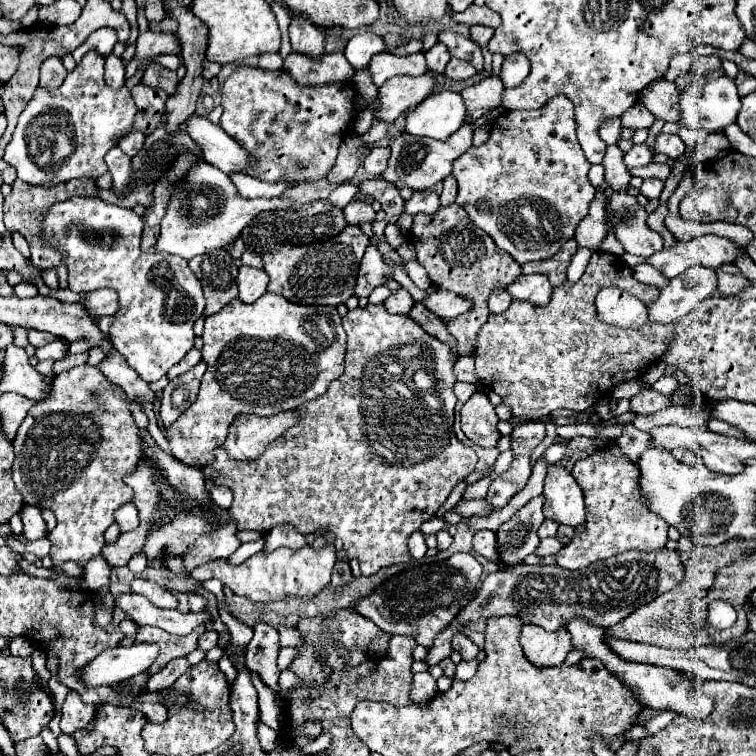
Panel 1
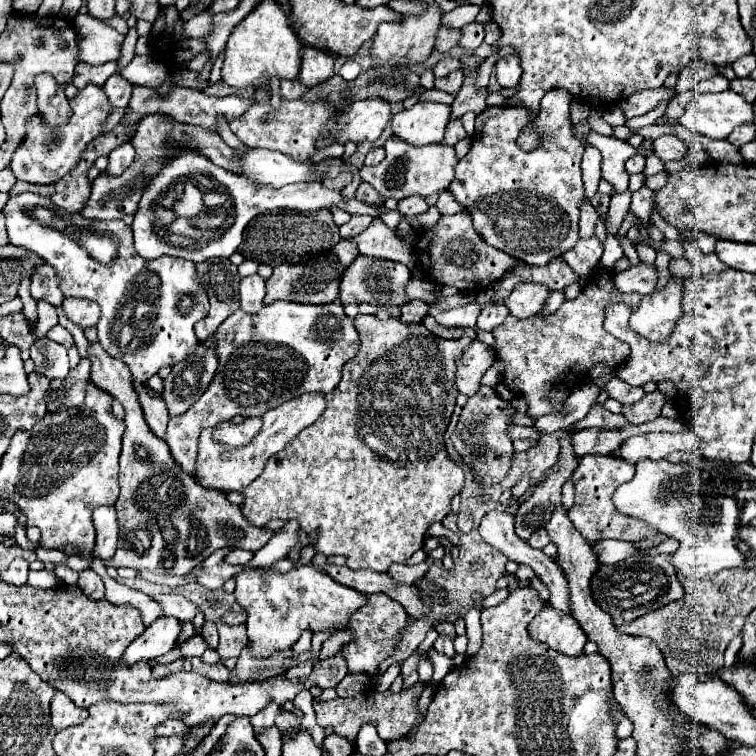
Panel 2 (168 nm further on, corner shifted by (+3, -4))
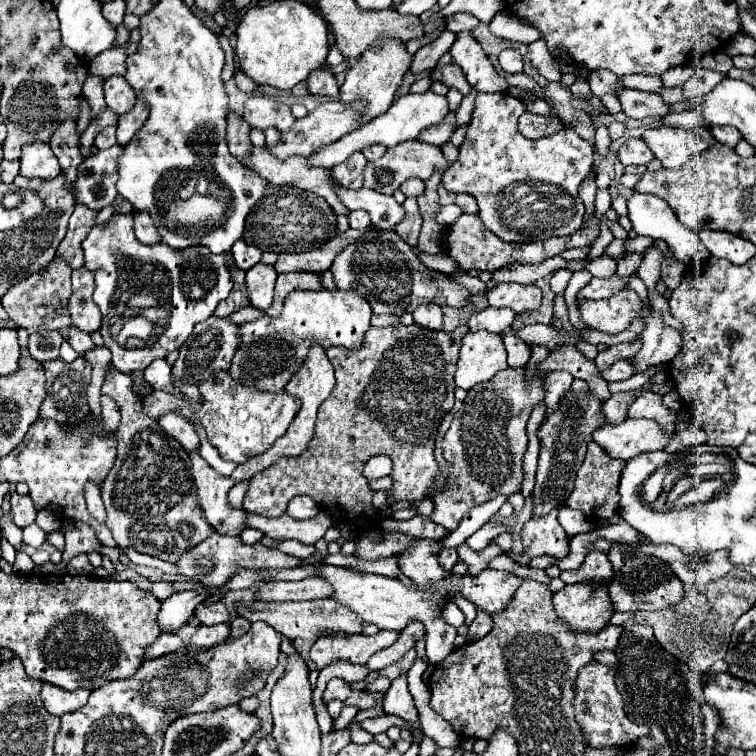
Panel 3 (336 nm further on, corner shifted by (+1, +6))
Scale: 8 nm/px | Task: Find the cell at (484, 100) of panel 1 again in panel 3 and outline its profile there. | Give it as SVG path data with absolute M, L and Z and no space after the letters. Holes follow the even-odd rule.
M448 112L448 116L440 124L426 128L426 132L420 132L418 140L426 142L426 144L442 146L454 134L454 130L456 130L456 118L454 118L454 112Z

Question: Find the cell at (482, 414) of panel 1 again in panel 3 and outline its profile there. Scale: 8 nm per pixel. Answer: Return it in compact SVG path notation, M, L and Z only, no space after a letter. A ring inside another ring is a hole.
M506 368L488 382L470 388L442 440L442 454L450 464L450 472L446 486L432 496L432 522L448 530L456 530L470 508L488 502L498 494L512 496L522 490L522 458L528 448L526 422L534 406L544 402L546 390L542 386L546 374L548 372L538 370L532 378L526 378L526 368Z

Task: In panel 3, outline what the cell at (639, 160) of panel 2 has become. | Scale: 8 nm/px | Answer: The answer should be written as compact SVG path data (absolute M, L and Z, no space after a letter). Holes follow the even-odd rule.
M630 138L618 152L620 162L624 166L636 166L636 164L648 164L654 154L650 150L650 146L642 140L642 138Z

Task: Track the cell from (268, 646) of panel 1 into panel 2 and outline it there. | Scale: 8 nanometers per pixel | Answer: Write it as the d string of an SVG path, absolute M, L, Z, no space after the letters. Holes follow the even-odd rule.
M268 702L268 706L264 710L260 710L260 714L250 718L250 722L254 726L254 732L258 734L260 730L264 730L268 726L274 726L274 720L276 720L278 712L280 712L280 706L276 706L276 702Z

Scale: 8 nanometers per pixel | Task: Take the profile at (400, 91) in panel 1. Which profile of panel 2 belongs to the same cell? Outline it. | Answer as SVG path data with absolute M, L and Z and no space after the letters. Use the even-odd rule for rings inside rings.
M384 98L358 100L346 110L346 114L338 118L336 124L332 124L330 132L340 144L348 140L356 144L364 140L374 142L390 120L392 120L392 104L388 100Z

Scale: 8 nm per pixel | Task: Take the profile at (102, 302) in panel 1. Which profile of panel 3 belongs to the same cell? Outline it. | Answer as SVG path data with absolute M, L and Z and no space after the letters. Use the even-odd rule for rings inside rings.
M78 268L72 272L72 298L70 298L70 314L72 324L82 332L100 330L100 308L92 300L94 292L94 274L86 272L86 268Z

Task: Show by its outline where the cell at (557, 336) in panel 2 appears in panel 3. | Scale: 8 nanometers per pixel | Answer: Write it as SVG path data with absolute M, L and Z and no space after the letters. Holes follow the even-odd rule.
M624 288L608 300L584 300L580 304L582 320L592 330L608 334L624 332L642 310L642 300L632 288Z

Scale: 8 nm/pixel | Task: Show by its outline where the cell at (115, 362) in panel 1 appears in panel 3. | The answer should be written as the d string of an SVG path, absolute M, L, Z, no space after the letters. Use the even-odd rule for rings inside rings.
M178 412L164 414L158 420L158 424L168 436L178 440L186 452L194 452L200 448L200 438L198 438L196 430L184 420L184 416L178 416Z

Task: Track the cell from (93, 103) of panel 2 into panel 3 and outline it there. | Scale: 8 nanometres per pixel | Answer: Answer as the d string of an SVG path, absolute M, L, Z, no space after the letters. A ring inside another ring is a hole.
M34 142L34 144L26 144L26 148L22 148L22 158L20 158L20 174L22 176L52 180L60 172L62 170L58 166L58 160L52 154L48 144Z

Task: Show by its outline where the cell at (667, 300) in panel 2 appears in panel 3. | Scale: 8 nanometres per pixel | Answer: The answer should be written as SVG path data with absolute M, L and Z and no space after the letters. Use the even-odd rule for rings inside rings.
M652 312L652 316L646 318L646 328L644 328L644 332L640 336L642 336L644 346L634 356L636 374L650 368L650 366L670 362L678 354L678 350L682 346L680 332L666 326L658 312Z

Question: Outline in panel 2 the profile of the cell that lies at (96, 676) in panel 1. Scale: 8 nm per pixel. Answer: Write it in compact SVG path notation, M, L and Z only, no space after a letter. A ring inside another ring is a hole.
M160 616L150 628L144 630L122 654L120 664L132 666L140 660L152 660L172 650L180 636L180 622L170 616Z

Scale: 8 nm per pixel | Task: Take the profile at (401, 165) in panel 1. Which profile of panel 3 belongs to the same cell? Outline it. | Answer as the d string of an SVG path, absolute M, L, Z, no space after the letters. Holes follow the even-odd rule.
M408 140L408 142L402 142L398 146L388 148L386 154L382 158L378 158L376 162L366 164L366 168L364 168L364 186L370 188L370 190L392 196L404 180L408 180L412 176L428 180L432 176L432 172L442 168L442 166L446 166L446 158L444 158L444 154L438 146L424 144L424 142L418 142L418 140Z

